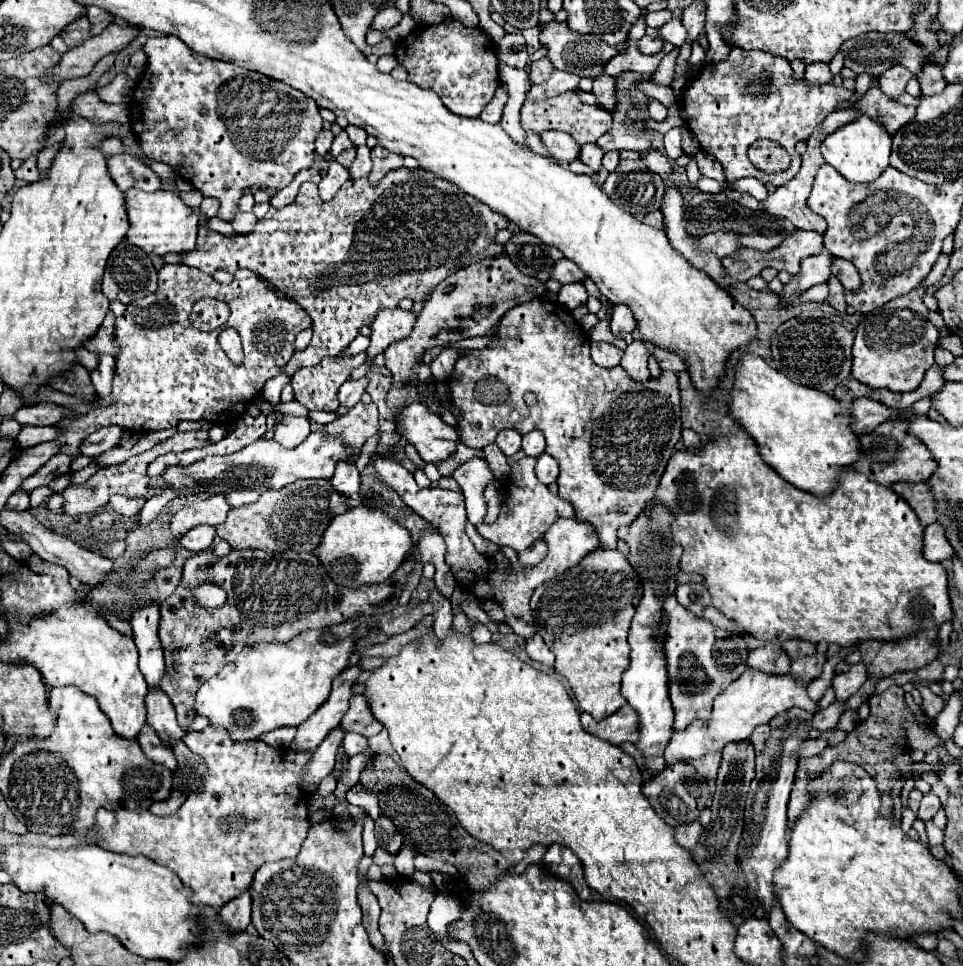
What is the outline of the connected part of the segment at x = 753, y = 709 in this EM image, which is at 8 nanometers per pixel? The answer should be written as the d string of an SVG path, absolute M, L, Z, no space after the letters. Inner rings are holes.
M749 668L739 680L735 680L723 694L719 694L713 700L709 720L693 720L693 726L685 728L683 732L673 732L673 738L665 748L665 762L673 764L679 760L695 760L709 752L719 752L723 750L723 746L731 742L747 740L757 726L767 724L771 718L793 707L814 714L817 712L818 703L809 698L806 688L803 688L803 684L797 682L791 674L767 676Z

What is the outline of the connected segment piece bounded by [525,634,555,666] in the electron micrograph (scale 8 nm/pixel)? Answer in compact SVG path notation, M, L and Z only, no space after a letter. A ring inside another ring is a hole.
M535 634L533 638L527 640L525 650L527 650L529 658L535 660L535 662L541 662L543 660L547 666L553 666L553 662L555 662L553 652L549 652L549 646L545 646L545 642L543 642L543 638L539 634Z

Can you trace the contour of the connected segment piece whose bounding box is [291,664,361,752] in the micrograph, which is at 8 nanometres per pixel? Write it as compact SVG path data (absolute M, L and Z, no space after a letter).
M355 664L355 666L349 666L347 670L343 670L335 678L333 690L331 690L331 696L327 698L327 702L317 712L313 712L307 722L303 722L297 728L297 736L291 742L291 748L295 752L299 752L299 750L315 750L323 742L323 738L333 728L339 726L341 718L347 712L349 698L353 696L351 688L355 686L359 674L361 674L361 664Z

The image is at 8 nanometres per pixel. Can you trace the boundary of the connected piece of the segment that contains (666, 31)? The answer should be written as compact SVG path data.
M673 18L671 22L667 22L665 26L661 26L657 32L661 34L661 38L663 38L663 40L673 42L677 48L679 48L679 46L683 46L685 42L693 44L693 40L689 40L689 34L687 34L687 30L683 28L683 24L681 24L679 20L675 20L675 18Z

